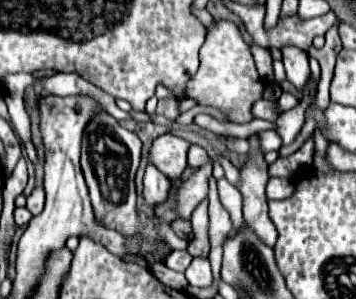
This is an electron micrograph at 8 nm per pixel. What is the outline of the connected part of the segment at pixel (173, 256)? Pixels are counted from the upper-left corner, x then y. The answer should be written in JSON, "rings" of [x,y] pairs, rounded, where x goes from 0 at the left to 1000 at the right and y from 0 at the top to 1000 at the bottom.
{"rings":[[[486,836],[469,863],[463,863],[463,890],[480,896],[480,903],[497,903],[497,910],[520,910],[520,896],[531,890],[542,863],[531,856],[525,836]]]}

